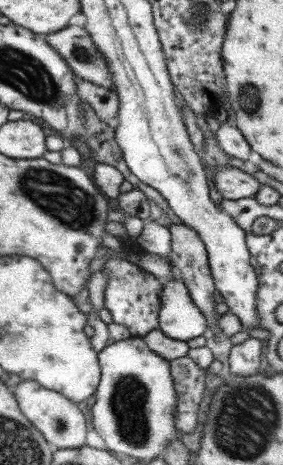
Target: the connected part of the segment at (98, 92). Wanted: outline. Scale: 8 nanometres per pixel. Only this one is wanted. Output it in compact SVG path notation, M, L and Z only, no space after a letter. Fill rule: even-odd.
M76 77L75 83L77 83L78 96L82 98L82 101L88 102L103 122L110 127L115 127L118 124L117 110L119 108L116 92L103 86L95 86L93 82L83 78Z

